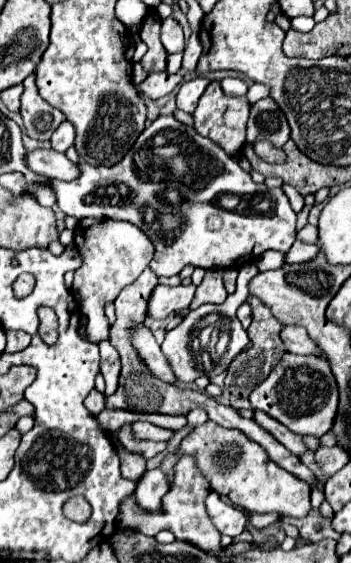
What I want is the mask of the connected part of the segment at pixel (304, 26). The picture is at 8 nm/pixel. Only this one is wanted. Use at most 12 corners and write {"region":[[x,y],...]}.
{"region":[[295,17],[290,22],[292,29],[310,32],[315,26],[313,17]]}

